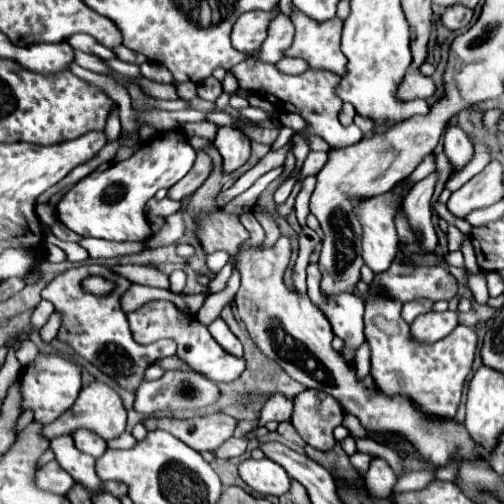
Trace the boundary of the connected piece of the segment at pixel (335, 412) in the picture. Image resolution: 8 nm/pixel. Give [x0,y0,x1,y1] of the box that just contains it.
[290,389,342,451]

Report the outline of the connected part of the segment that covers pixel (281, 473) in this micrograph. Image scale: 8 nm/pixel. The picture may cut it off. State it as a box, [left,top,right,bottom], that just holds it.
[238,457,290,497]

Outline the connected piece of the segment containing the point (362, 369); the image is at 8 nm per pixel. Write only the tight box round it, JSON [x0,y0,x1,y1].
[356,341,370,377]

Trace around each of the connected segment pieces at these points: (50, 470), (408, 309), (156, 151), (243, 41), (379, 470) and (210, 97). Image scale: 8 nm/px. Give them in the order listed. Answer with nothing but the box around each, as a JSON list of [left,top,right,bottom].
[[36,461,74,495],[402,299,432,323],[56,131,196,241],[232,11,274,53],[366,457,398,497],[197,76,223,102]]

